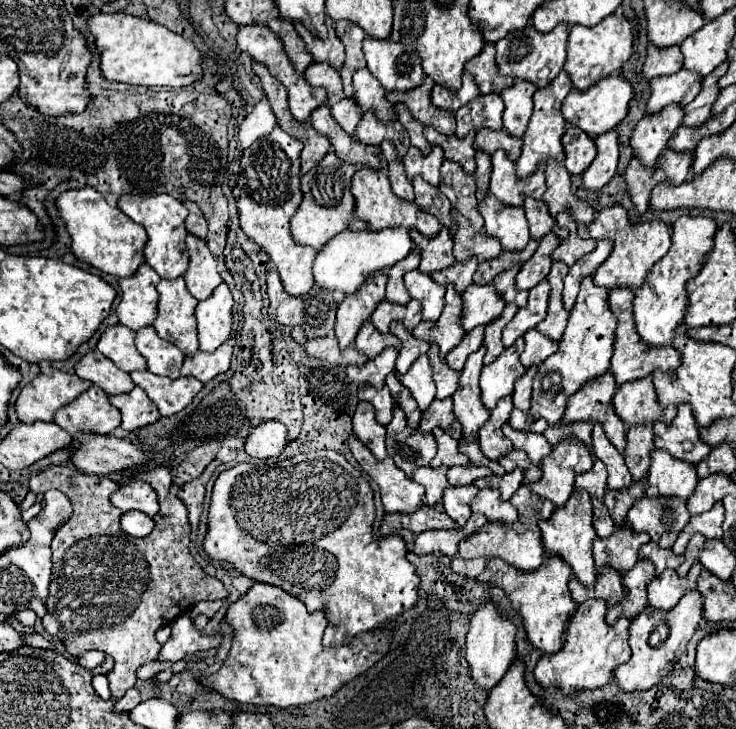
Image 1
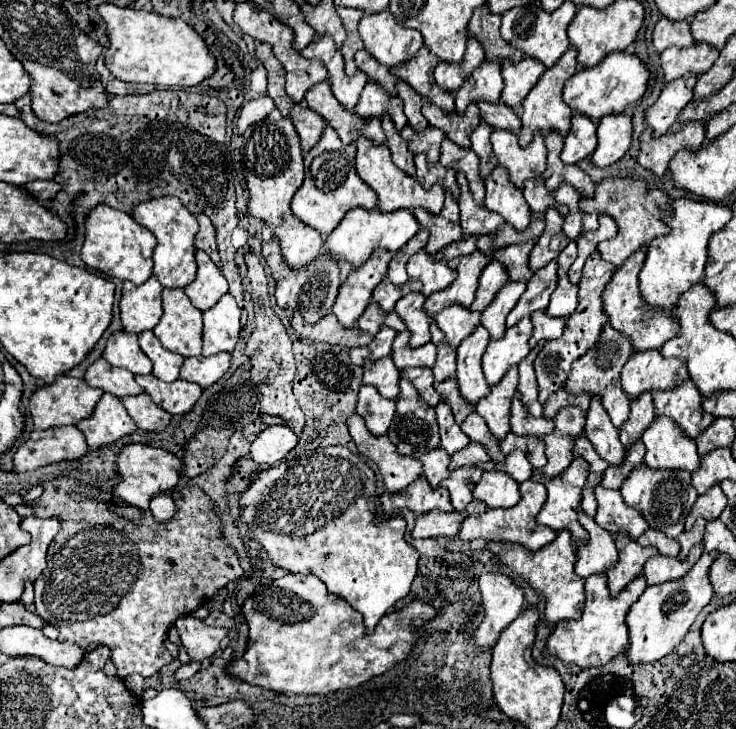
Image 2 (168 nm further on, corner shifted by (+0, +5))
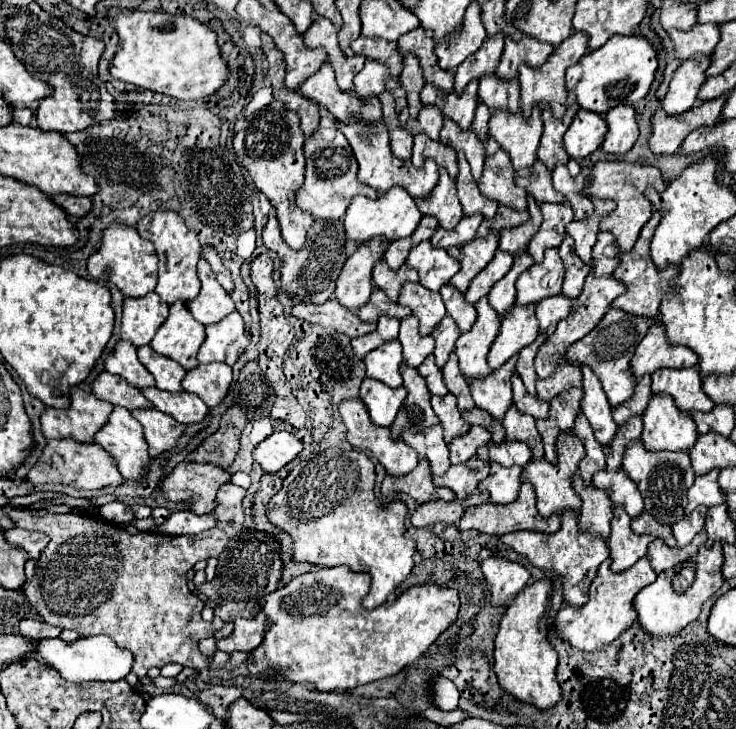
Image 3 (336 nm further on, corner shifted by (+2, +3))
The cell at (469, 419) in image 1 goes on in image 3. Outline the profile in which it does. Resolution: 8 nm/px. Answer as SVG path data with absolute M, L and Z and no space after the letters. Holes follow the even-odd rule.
M481 298L477 304L477 320L473 328L465 334L459 336L455 344L455 354L459 358L459 368L461 374L467 380L477 380L489 376L489 366L487 366L487 352L499 332L499 316L495 310L489 306L487 298Z

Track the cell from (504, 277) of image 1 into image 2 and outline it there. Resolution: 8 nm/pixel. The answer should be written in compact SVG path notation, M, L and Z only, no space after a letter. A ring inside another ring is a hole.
M529 240L529 242L499 248L495 252L495 260L503 262L511 280L525 280L527 282L531 278L533 272L529 268L529 252L531 252L533 244L535 244L535 240Z

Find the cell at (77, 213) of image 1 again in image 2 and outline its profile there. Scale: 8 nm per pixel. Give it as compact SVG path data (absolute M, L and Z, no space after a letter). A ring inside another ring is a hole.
M97 206L91 210L85 222L85 244L81 250L81 258L87 266L119 280L129 280L133 284L143 284L153 276L153 248L157 240L155 236L139 226L131 214L107 208L107 206Z

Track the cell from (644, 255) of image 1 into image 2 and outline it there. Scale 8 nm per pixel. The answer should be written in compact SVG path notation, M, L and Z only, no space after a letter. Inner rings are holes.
M603 178L595 184L593 198L581 198L579 208L583 212L597 212L597 214L609 214L617 222L617 236L603 240L597 250L601 252L601 258L611 262L613 266L621 266L633 252L637 252L641 246L649 246L655 236L667 234L667 226L659 220L659 208L669 210L669 196L663 190L649 188L643 178Z

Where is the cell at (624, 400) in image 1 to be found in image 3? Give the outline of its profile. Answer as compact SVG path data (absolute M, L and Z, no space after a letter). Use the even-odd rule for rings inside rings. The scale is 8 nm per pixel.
M651 326L639 342L631 360L631 374L635 380L653 374L661 368L691 368L697 364L697 354L685 346L671 346L665 338L663 326Z

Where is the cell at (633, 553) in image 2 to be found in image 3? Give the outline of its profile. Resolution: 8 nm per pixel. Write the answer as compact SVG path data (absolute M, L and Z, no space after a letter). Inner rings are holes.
M619 506L613 510L611 536L609 536L609 558L613 572L625 572L647 552L647 546L655 540L651 536L637 536L631 530L631 518Z

